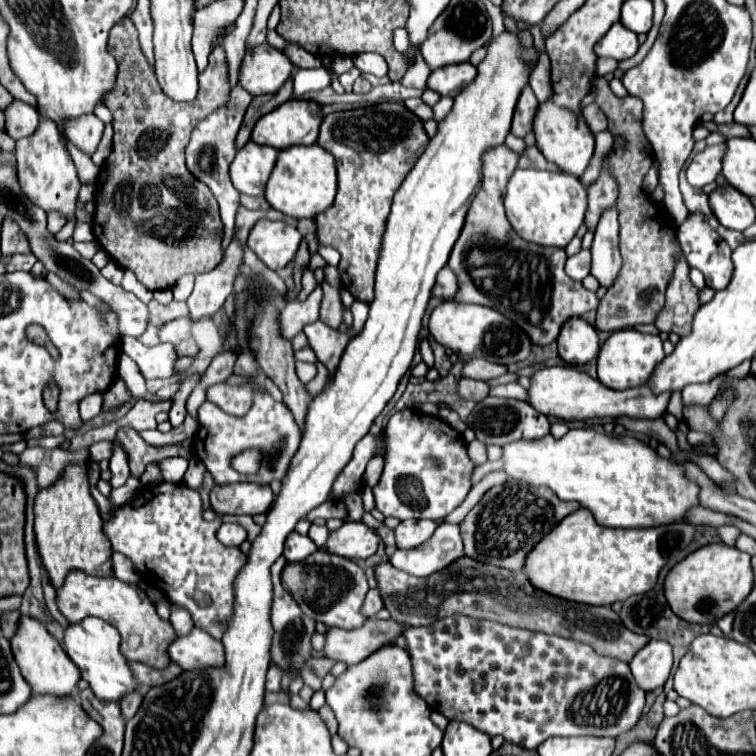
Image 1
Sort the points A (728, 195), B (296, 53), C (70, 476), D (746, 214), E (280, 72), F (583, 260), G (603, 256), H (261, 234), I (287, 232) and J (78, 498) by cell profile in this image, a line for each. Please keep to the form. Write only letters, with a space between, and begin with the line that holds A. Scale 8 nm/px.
A D
B
C J
E
F
G
H I

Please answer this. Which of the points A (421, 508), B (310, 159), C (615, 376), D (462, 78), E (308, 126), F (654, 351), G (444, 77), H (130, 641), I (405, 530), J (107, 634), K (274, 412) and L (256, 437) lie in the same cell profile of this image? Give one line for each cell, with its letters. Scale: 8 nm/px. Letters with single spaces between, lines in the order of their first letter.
A
B
C F
D G
E
H
I
J
K L

